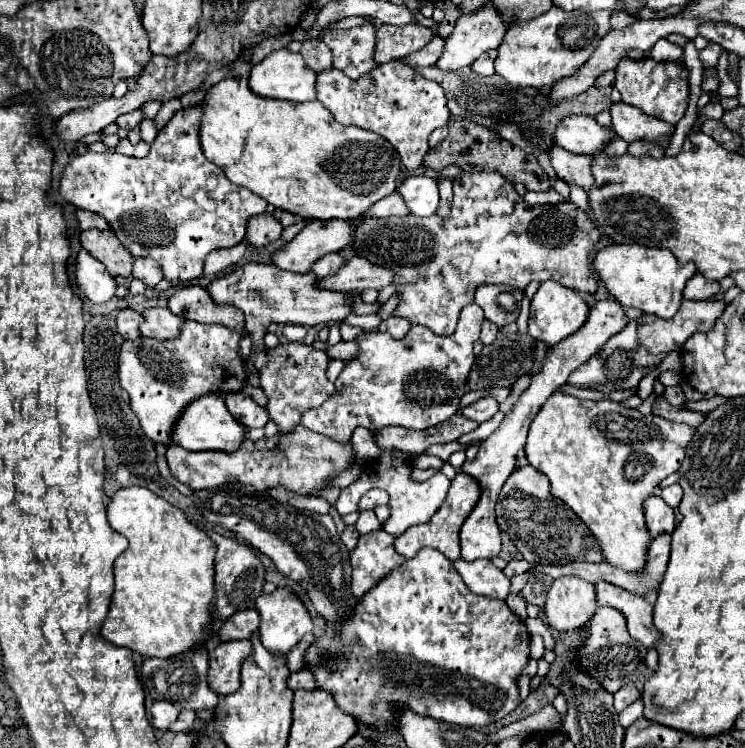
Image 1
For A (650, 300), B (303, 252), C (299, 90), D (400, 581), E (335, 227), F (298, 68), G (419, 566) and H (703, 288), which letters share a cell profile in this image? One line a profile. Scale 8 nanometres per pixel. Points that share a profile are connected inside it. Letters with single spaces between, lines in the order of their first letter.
A
B E
C F
D G
H

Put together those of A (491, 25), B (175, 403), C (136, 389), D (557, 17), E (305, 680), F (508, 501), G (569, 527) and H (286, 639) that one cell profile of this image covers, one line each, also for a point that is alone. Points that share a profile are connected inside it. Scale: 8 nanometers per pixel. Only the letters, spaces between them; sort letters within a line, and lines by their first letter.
A
B C
D
E
F G
H

